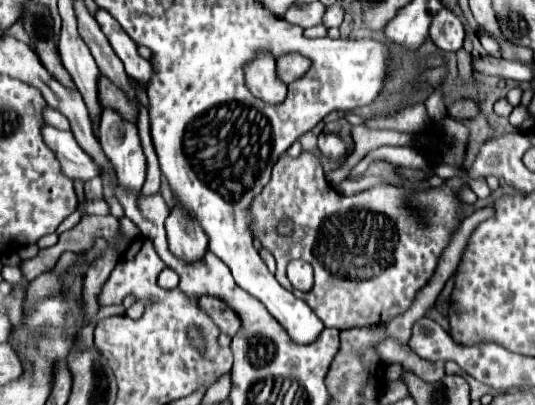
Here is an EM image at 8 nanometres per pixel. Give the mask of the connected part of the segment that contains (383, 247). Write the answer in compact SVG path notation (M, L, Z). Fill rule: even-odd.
M302 152L298 158L284 154L276 162L270 182L250 206L254 214L252 230L260 244L276 258L276 280L286 290L292 290L286 278L288 262L302 258L312 264L312 290L294 290L294 296L302 298L326 328L348 330L372 326L404 312L416 292L434 274L442 250L460 224L460 200L454 194L458 186L464 186L464 182L452 178L446 186L428 192L372 186L354 196L342 196L334 188L330 192L330 184L324 180L324 170L316 156L310 152ZM408 200L414 200L418 214L410 210ZM284 216L294 224L288 236L276 232L276 224Z

